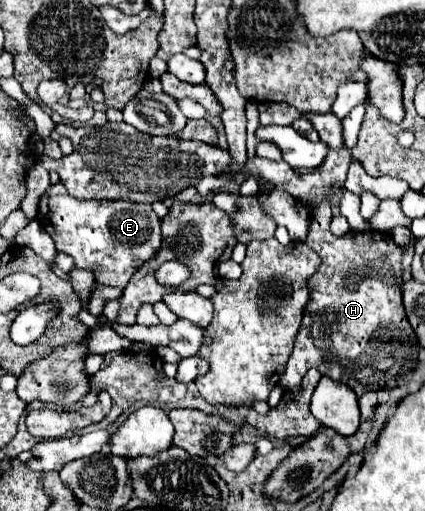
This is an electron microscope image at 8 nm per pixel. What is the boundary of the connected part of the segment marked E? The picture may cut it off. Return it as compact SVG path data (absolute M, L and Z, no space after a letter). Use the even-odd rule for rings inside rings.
M63 182L51 184L41 200L37 222L55 240L57 252L75 260L75 268L89 270L95 282L125 288L129 278L151 260L161 246L161 218L151 204L135 204L123 200L79 200L71 196Z

